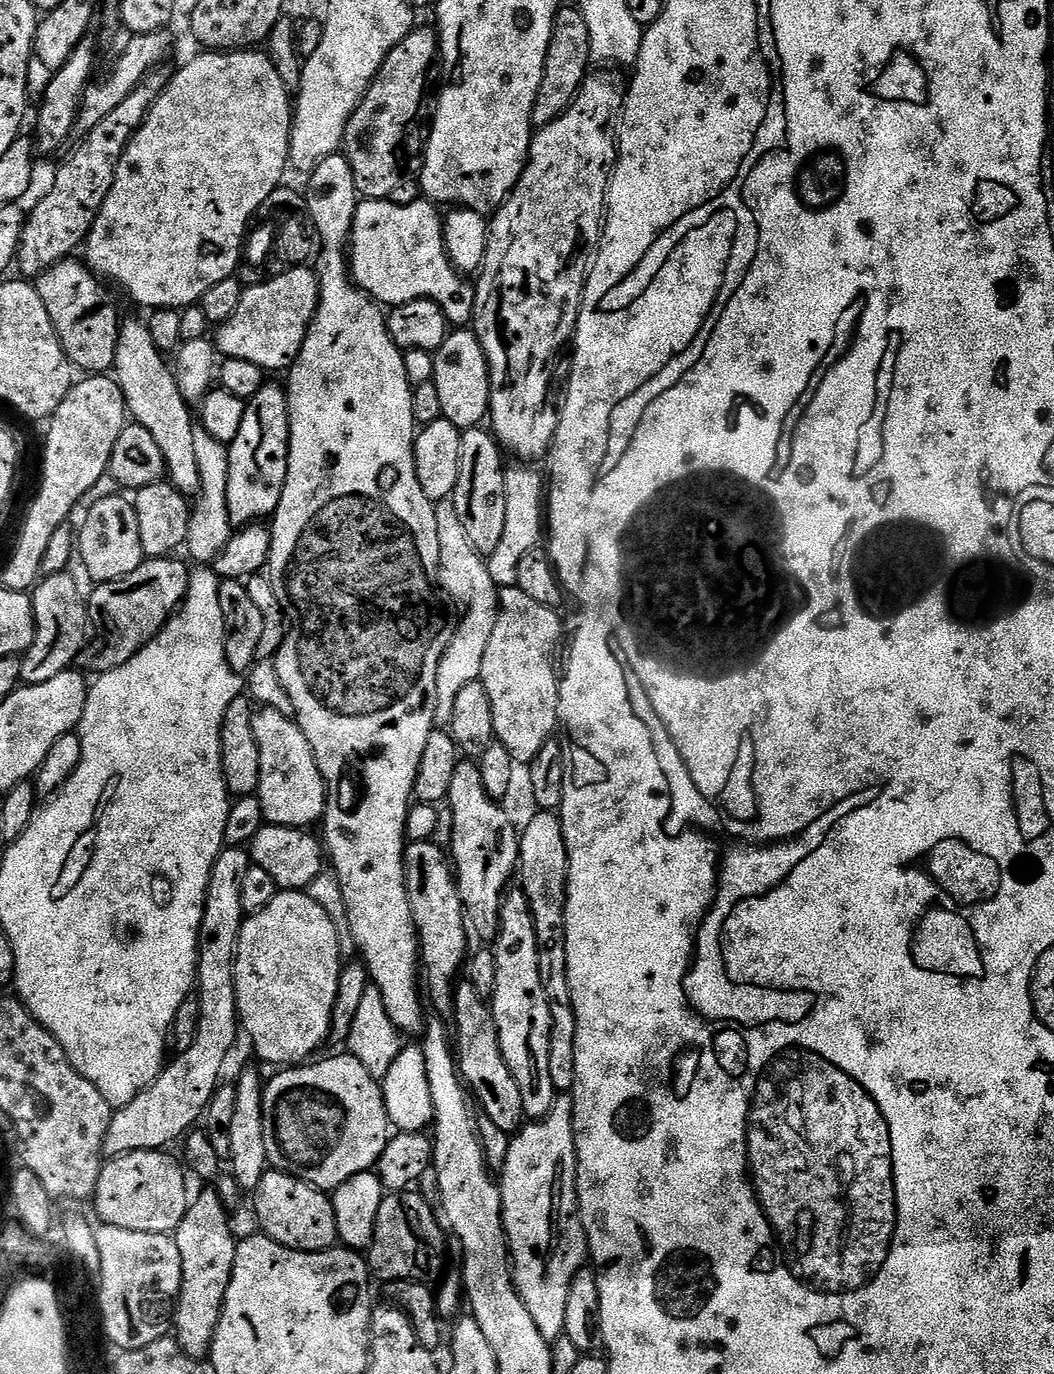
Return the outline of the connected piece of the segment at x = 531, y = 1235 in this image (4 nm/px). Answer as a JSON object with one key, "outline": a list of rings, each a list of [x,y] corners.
{"outline":[[[557,1095],[552,1109],[540,1120],[525,1123],[509,1139],[506,1162],[498,1176],[502,1198],[504,1233],[508,1239],[508,1254],[512,1261],[512,1280],[518,1294],[538,1326],[542,1338],[553,1341],[564,1335],[566,1326],[566,1298],[570,1295],[570,1282],[574,1282],[580,1269],[589,1259],[588,1238],[580,1225],[576,1203],[576,1135],[572,1129],[572,1097]]]}

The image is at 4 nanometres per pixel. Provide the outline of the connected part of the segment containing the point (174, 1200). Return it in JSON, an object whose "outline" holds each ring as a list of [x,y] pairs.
{"outline":[[[164,1150],[155,1152],[131,1152],[125,1156],[109,1159],[100,1169],[98,1186],[94,1197],[96,1212],[103,1223],[118,1226],[122,1230],[142,1230],[142,1234],[172,1234],[182,1222],[190,1203],[190,1191],[184,1181],[181,1161],[175,1160]]]}

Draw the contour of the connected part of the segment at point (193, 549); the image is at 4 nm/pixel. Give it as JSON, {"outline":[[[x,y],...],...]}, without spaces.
{"outline":[[[202,430],[194,434],[194,455],[198,462],[200,494],[195,506],[191,509],[190,526],[187,527],[185,551],[196,560],[215,561],[218,553],[223,551],[226,542],[232,535],[229,512],[226,510],[226,478],[230,478],[230,458],[228,445],[210,438]]]}

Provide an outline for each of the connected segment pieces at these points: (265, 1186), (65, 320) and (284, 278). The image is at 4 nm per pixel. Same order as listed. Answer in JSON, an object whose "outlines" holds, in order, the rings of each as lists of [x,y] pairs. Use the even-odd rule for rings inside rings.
{"outlines":[[[[269,1170],[254,1193],[259,1231],[293,1252],[325,1252],[337,1243],[336,1219],[332,1197],[297,1176]]],[[[59,260],[35,277],[34,283],[38,298],[42,298],[46,314],[50,314],[56,337],[60,339],[62,350],[68,356],[73,369],[80,371],[81,368],[81,373],[84,374],[104,374],[116,363],[122,315],[120,316],[119,310],[112,305],[107,290],[103,288],[105,285],[96,273],[87,263],[77,260]]],[[[292,266],[284,271],[288,272],[253,283],[253,288],[245,287],[238,310],[234,310],[234,314],[215,329],[214,343],[221,357],[254,362],[254,366],[263,368],[268,374],[279,368],[291,368],[302,350],[302,342],[316,313],[320,282],[315,271],[308,266]]]]}

